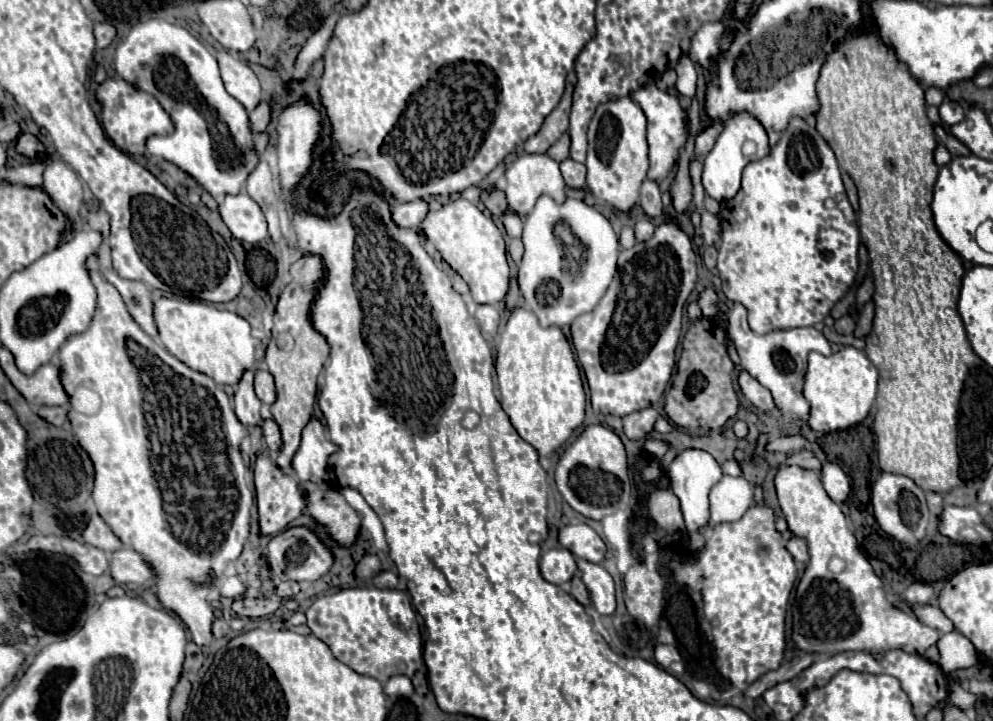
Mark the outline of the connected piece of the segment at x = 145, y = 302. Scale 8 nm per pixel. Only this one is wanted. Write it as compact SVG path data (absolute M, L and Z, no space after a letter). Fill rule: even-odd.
M103 270L103 276L109 284L113 284L119 294L123 296L127 310L131 312L133 320L151 336L157 334L155 320L153 320L153 302L151 302L151 290L143 282L125 280L117 276L115 270Z

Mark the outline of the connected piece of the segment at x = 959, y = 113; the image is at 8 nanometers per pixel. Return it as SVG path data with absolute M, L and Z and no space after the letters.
M943 100L939 106L939 116L941 116L943 124L953 126L953 124L963 120L963 108L953 100Z

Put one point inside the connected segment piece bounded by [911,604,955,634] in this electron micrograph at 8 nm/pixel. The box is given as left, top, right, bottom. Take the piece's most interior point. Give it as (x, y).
(931, 615)

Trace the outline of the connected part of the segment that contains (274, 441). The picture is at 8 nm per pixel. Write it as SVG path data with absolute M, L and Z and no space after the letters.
M265 420L263 422L263 434L265 434L265 442L267 442L267 446L269 446L269 450L273 450L273 452L279 452L281 450L281 444L283 444L283 440L281 440L281 430L279 430L279 426L277 426L277 422L275 420Z

